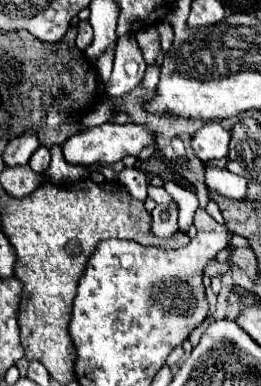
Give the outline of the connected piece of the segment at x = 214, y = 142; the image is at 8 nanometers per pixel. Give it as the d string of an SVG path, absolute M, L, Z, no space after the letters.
M216 121L206 123L194 137L192 137L192 147L196 157L202 161L212 161L212 159L222 159L228 155L228 145L230 145L230 133Z

